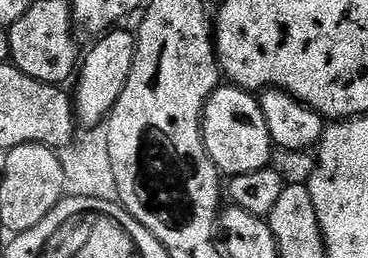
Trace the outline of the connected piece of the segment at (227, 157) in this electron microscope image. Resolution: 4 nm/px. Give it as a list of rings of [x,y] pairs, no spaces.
[[[230,83],[220,84],[205,103],[202,122],[205,151],[220,174],[232,178],[261,171],[272,164],[269,127],[265,127],[265,115],[261,115],[259,98],[254,92],[238,89]]]

